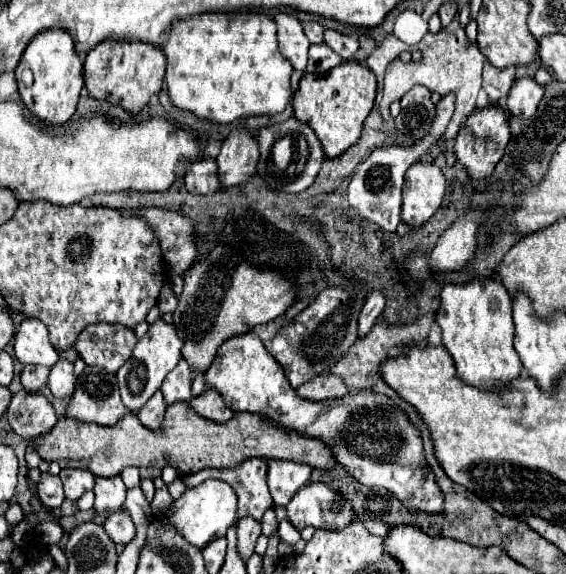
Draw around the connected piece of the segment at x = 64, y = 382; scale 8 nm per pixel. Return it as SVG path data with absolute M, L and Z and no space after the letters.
M57 361L49 375L49 389L57 399L71 399L75 393L77 375L69 361Z

